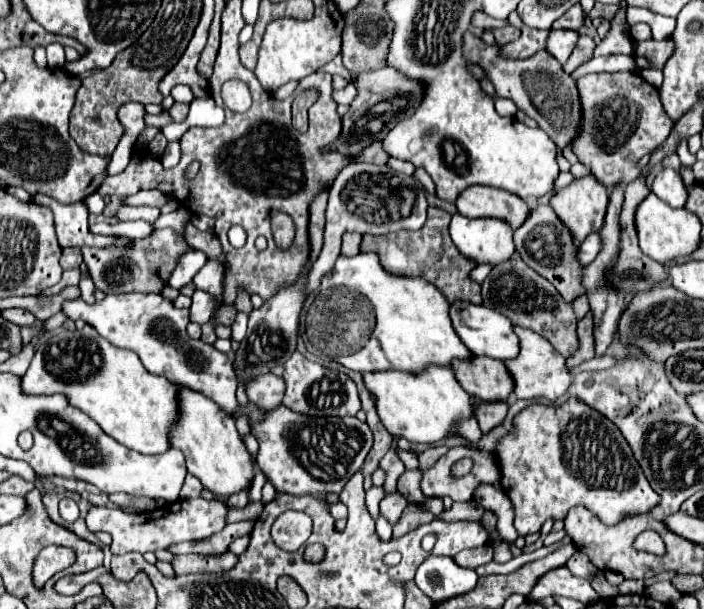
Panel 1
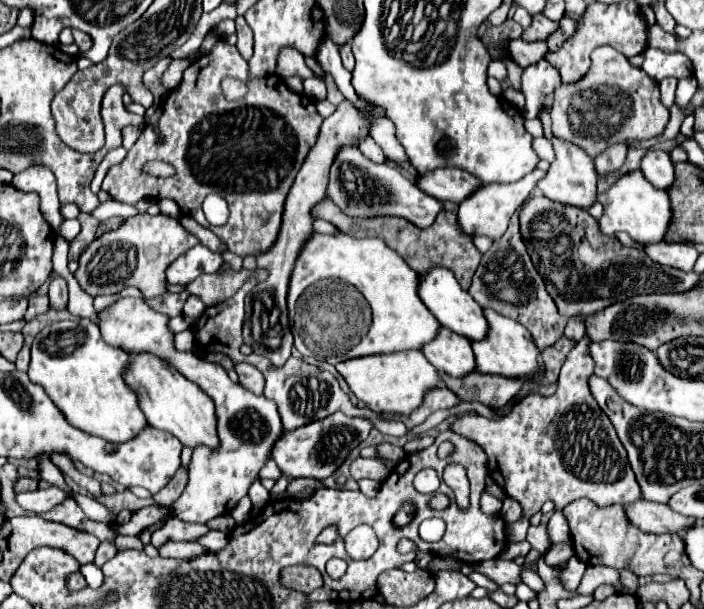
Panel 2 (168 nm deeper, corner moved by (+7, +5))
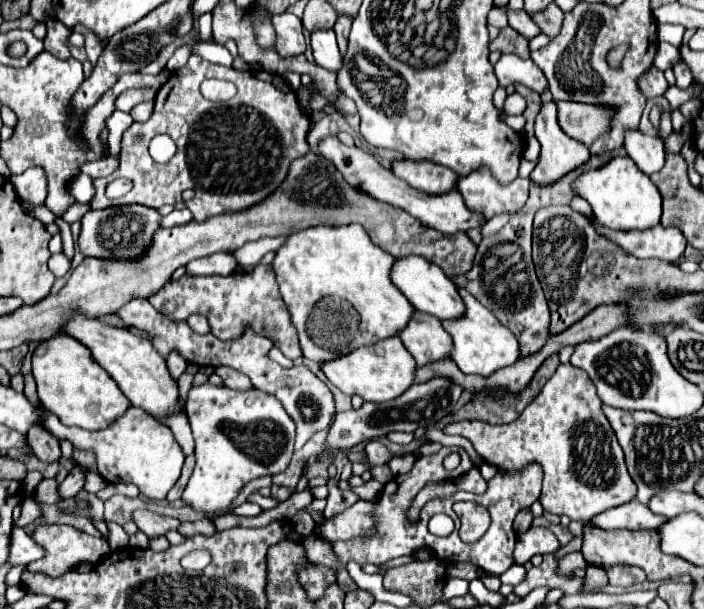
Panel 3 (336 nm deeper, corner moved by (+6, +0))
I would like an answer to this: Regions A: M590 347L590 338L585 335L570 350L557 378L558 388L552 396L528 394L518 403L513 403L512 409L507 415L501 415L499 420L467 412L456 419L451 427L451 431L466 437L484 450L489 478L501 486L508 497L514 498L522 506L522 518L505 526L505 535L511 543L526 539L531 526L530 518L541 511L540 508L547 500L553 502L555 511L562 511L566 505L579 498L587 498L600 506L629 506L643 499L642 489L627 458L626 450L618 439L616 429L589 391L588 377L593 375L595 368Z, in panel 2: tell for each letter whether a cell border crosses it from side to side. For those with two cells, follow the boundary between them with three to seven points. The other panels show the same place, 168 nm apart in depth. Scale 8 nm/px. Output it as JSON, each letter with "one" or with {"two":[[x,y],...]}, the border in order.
{"A":"one"}

